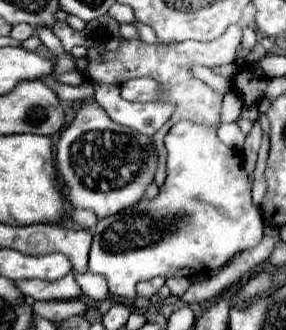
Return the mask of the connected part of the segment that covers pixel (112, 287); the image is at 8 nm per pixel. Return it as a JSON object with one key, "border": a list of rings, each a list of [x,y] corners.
{"border":[[[181,121],[177,125],[171,127],[171,131],[165,137],[165,147],[167,147],[167,179],[165,185],[159,189],[159,195],[153,201],[139,201],[135,207],[119,213],[119,215],[111,215],[105,217],[97,223],[95,231],[93,231],[93,245],[91,245],[91,259],[89,259],[89,271],[91,273],[99,273],[109,281],[109,293],[117,295],[117,297],[127,297],[127,299],[135,299],[135,285],[141,281],[149,281],[153,277],[195,277],[195,273],[209,273],[215,269],[221,269],[231,257],[235,257],[237,253],[255,247],[261,237],[263,237],[263,219],[259,215],[259,209],[253,205],[251,201],[251,181],[241,165],[241,159],[237,163],[237,153],[231,151],[227,145],[223,145],[215,133],[213,127],[203,127],[197,123],[189,123],[189,121]]]}

